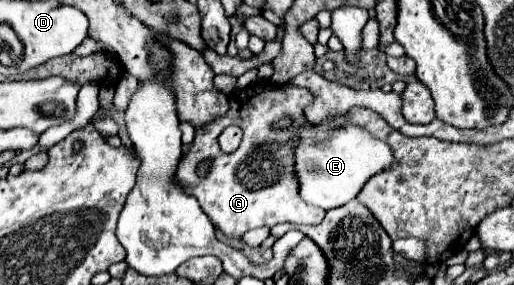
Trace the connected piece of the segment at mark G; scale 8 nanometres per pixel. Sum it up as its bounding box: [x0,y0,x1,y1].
[176,83,324,237]

